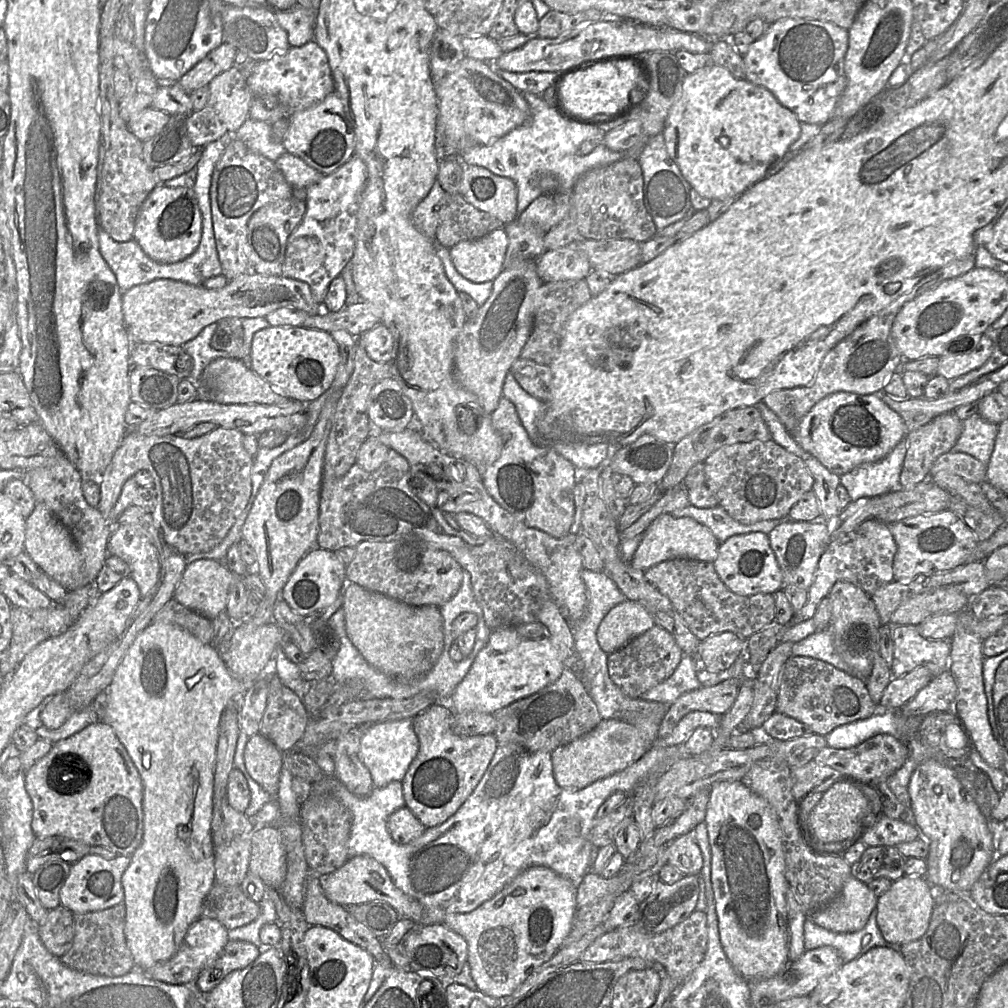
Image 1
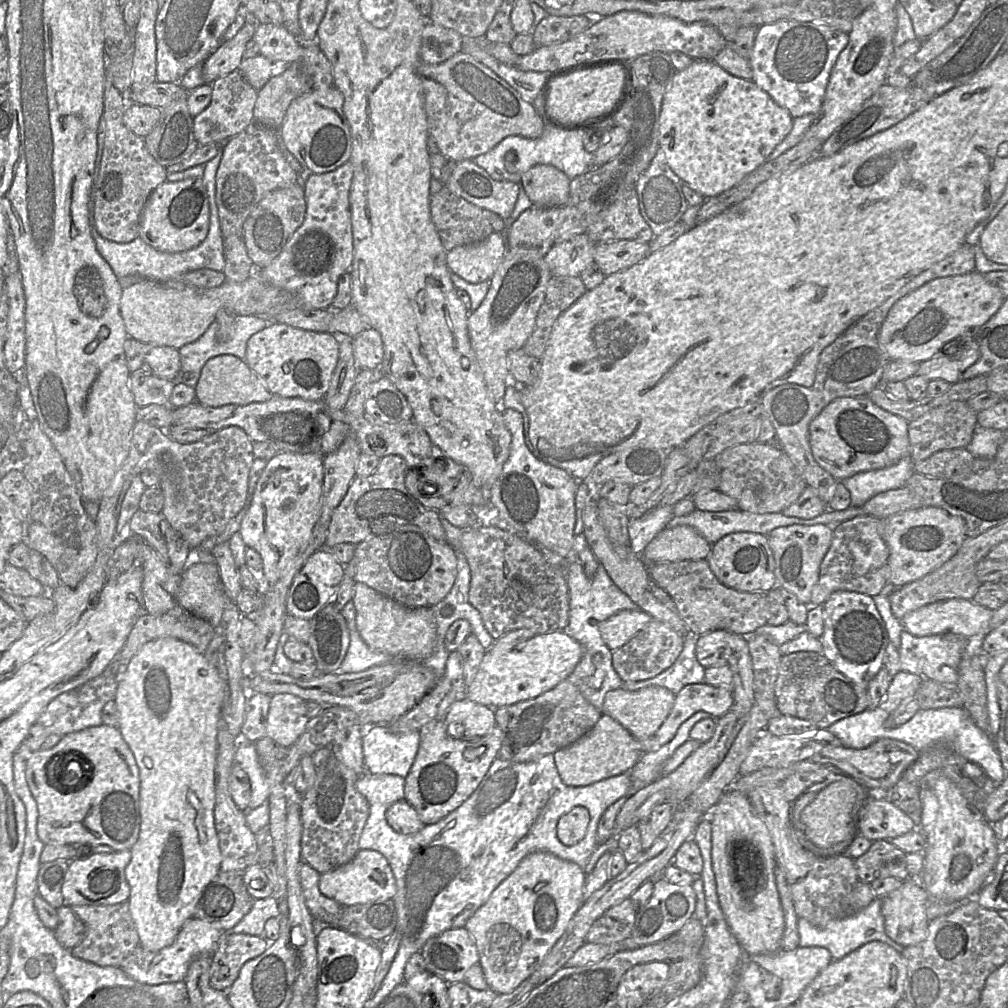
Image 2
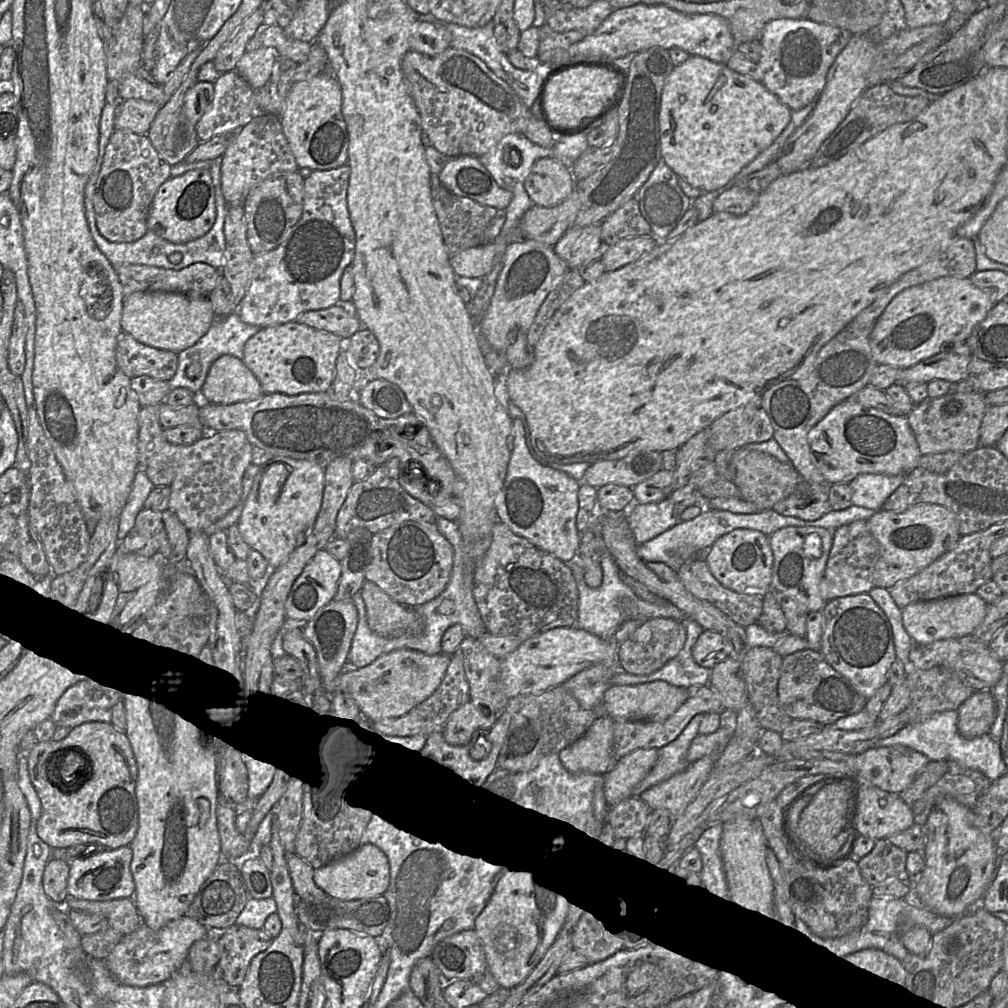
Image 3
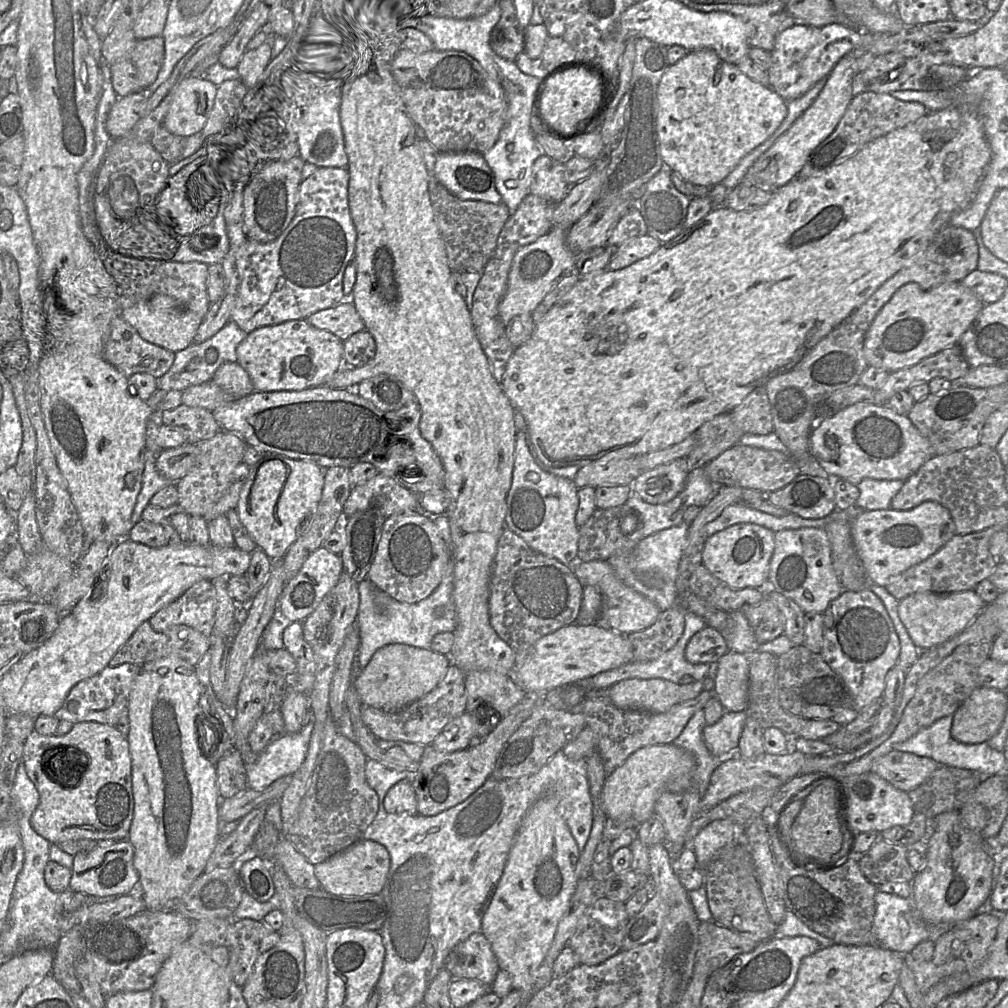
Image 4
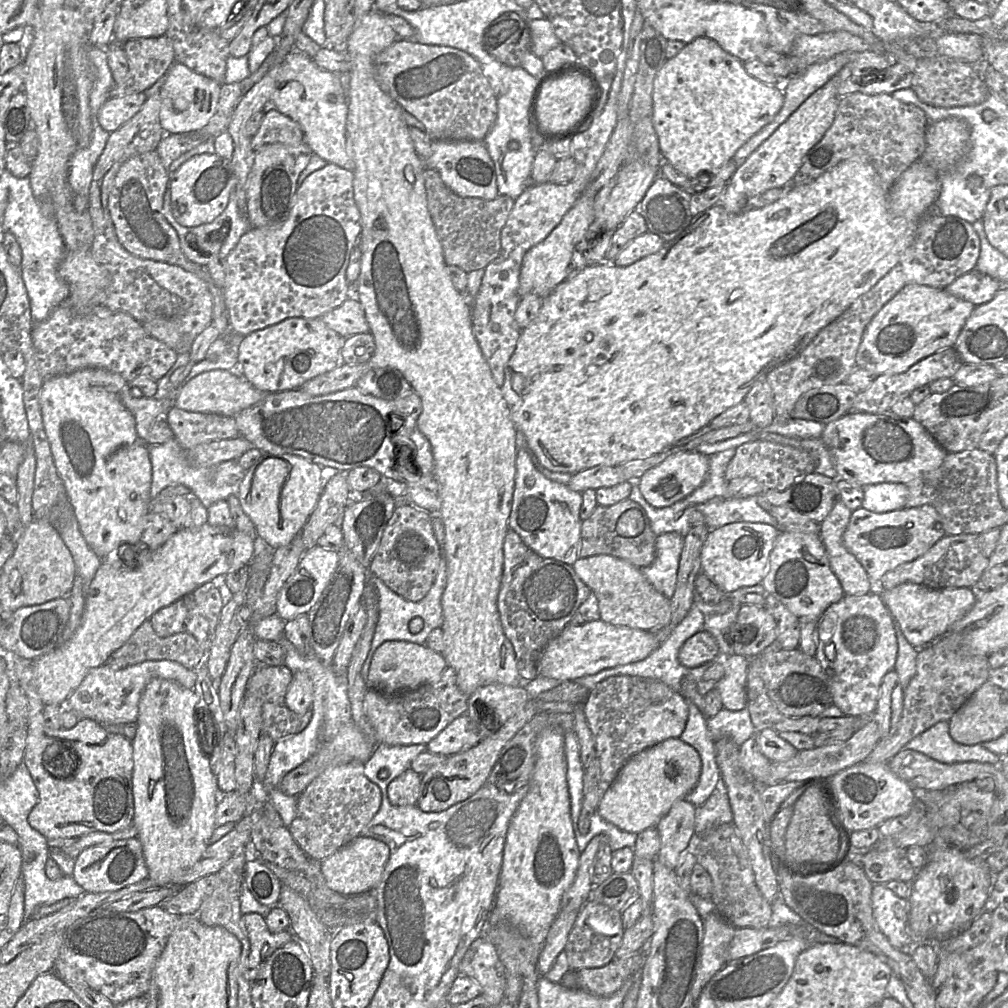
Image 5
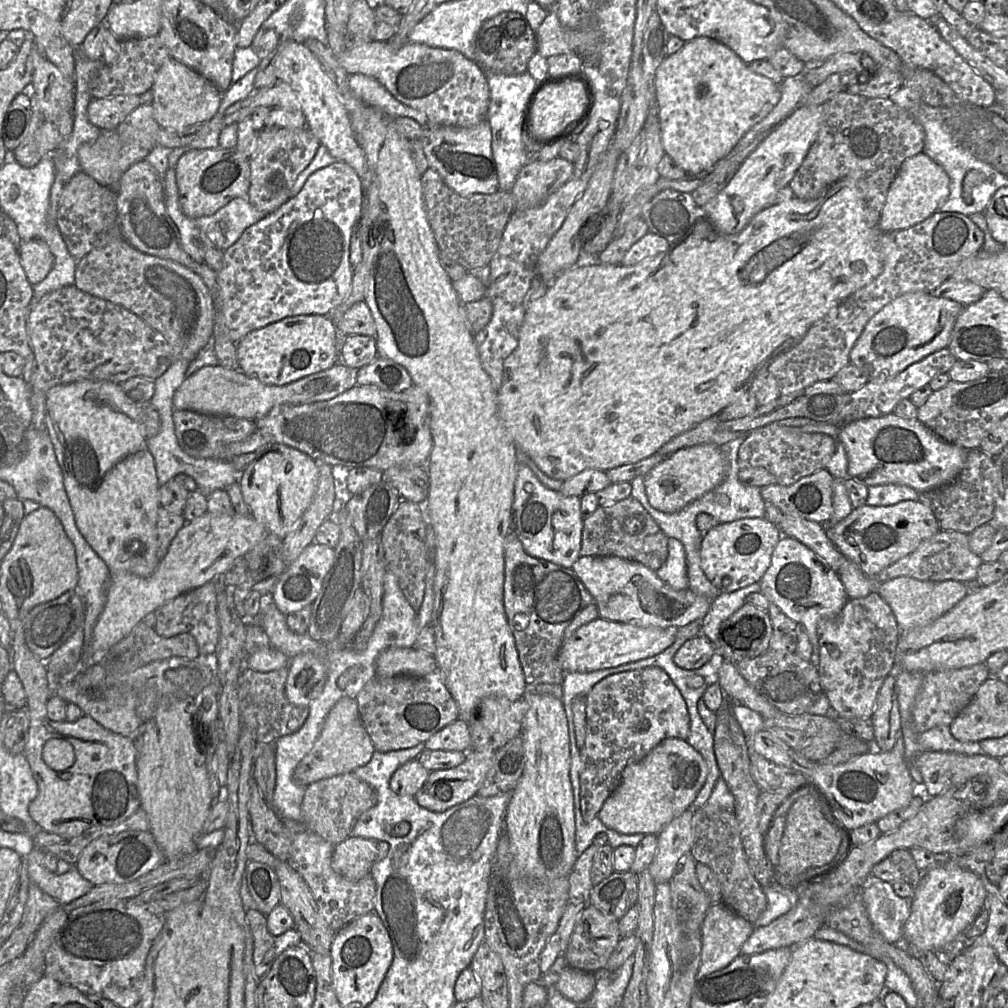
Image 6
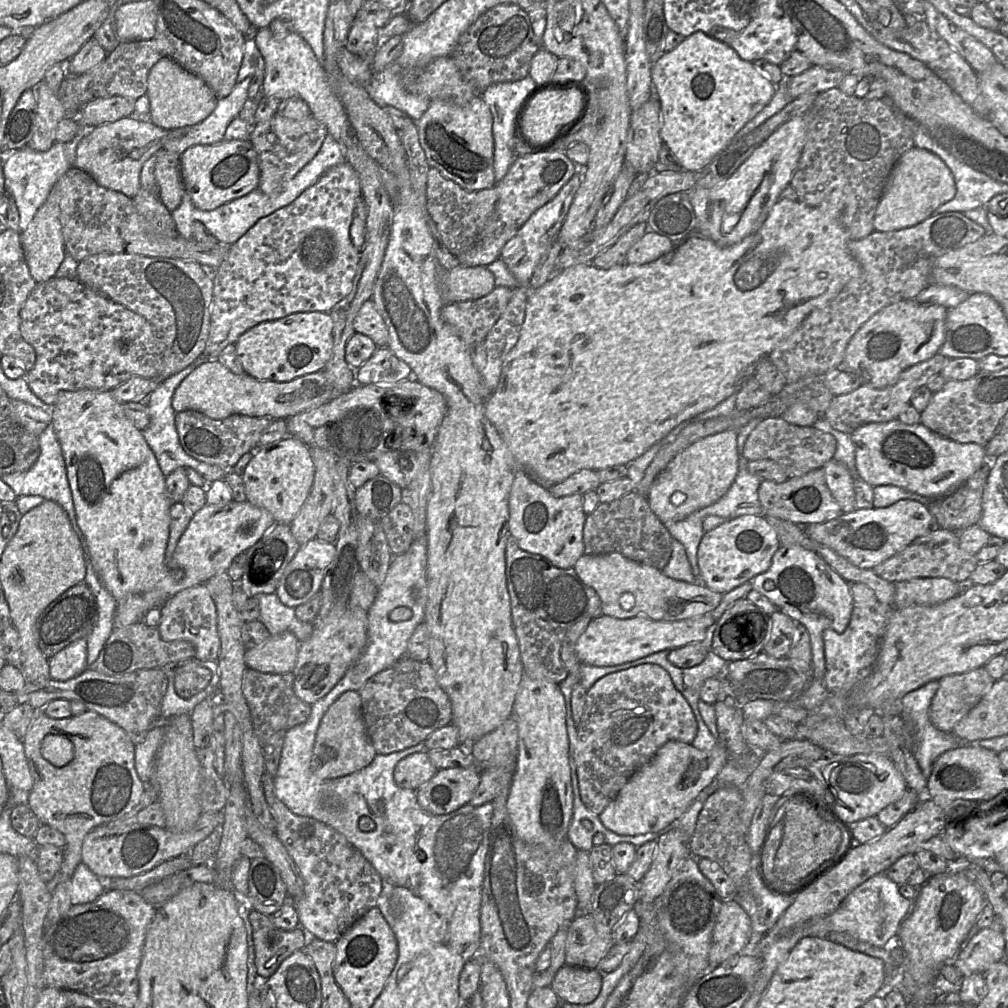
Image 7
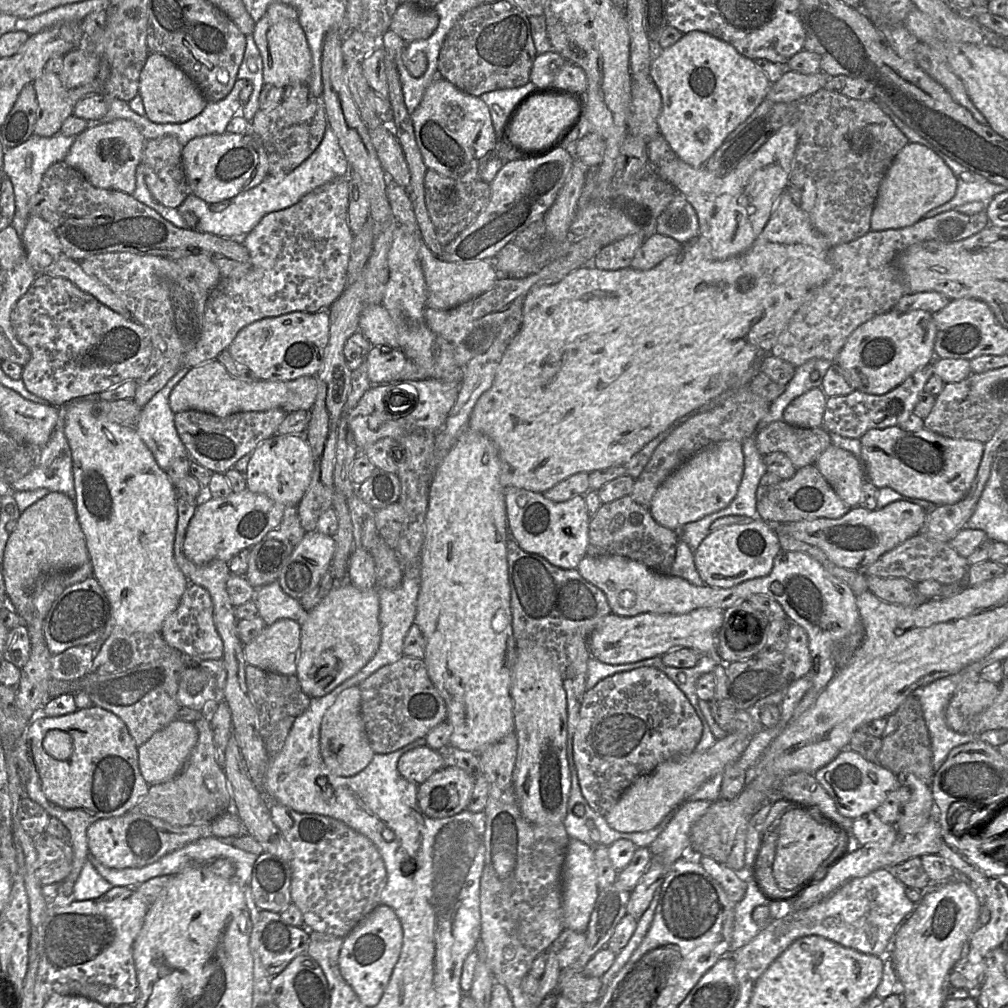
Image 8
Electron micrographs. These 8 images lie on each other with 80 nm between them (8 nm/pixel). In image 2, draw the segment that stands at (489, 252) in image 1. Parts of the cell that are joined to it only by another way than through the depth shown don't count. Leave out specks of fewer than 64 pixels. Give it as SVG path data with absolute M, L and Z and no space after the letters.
M493 233L486 239L447 251L450 272L469 283L477 284L492 278L507 251L503 233Z

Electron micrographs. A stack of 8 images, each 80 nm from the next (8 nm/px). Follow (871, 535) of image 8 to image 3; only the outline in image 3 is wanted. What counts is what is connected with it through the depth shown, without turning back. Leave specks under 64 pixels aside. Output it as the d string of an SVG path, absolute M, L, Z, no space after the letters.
M922 503L902 512L878 510L867 521L879 544L873 570L873 583L879 588L888 589L919 573L953 549L961 537L955 514L938 504Z

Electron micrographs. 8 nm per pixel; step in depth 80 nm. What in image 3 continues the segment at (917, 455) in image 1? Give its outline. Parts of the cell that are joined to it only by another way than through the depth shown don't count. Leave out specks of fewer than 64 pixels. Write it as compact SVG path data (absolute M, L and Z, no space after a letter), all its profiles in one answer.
M953 386L944 396L927 397L916 404L907 418L922 456L949 451L967 453L977 448L981 445L979 431L988 407L983 392L959 393Z

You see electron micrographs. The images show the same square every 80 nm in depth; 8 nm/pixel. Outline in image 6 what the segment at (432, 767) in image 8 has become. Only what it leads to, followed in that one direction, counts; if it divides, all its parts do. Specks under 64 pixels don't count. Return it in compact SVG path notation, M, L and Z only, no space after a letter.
M418 759L410 760L400 766L390 779L391 790L400 796L414 797L426 782L430 771Z

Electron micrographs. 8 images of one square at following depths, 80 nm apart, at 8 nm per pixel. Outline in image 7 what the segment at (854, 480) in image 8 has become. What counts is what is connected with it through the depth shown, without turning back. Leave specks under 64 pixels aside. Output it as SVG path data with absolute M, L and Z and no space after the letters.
M832 458L822 469L826 483L832 496L837 501L843 514L855 510L854 480L848 468L841 462Z

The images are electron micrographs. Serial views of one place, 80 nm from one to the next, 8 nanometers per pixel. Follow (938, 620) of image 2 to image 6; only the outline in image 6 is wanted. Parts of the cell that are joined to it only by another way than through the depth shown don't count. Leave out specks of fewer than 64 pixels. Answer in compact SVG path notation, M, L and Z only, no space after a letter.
M903 576L879 584L877 593L892 609L900 634L900 632L927 626L934 622L961 601L968 591L965 585L959 581L922 581Z

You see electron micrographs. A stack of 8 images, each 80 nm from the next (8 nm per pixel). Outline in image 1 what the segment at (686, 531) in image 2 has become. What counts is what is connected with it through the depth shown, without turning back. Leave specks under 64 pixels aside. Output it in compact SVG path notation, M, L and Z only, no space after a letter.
M663 513L641 536L631 565L645 572L658 563L674 558L714 562L718 555L719 544L711 531L696 520L689 517L676 518L671 514Z

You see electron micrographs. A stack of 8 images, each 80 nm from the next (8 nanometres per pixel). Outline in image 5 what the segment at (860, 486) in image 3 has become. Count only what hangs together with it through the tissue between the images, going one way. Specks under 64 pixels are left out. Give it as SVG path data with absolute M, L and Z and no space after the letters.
M879 483L862 487L864 498L861 507L874 513L885 513L905 507L909 495L903 483Z

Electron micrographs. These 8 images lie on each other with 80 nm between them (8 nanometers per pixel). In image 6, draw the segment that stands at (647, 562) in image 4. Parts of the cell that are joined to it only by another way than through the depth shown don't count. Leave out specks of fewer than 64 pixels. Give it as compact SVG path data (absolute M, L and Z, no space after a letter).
M668 538L668 557L655 572L662 581L675 590L688 588L686 553L679 540Z

